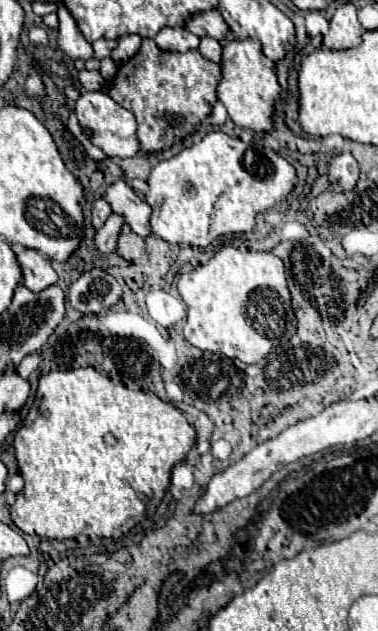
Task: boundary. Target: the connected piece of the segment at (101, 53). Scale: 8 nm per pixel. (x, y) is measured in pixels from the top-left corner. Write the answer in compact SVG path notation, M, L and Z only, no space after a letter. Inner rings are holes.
M95 40L93 48L95 48L95 58L107 58L111 56L111 50L117 48L117 42L115 40Z

